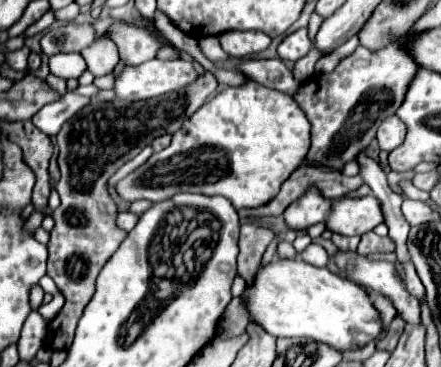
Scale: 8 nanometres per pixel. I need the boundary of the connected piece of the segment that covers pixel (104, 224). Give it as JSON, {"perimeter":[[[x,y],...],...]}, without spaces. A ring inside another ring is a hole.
{"perimeter":[[[203,72],[197,80],[189,84],[189,88],[179,88],[179,92],[169,92],[151,100],[111,100],[109,104],[91,102],[59,130],[57,162],[61,170],[61,180],[57,182],[57,192],[61,196],[61,206],[53,212],[55,228],[51,230],[51,240],[47,244],[47,274],[65,296],[65,306],[49,322],[49,336],[53,340],[47,340],[47,348],[67,350],[71,346],[77,320],[95,292],[95,280],[101,268],[127,236],[127,232],[117,226],[119,206],[109,194],[107,186],[111,174],[115,174],[115,170],[123,166],[129,158],[137,156],[147,144],[151,144],[153,138],[179,130],[183,122],[195,110],[199,110],[199,106],[215,90],[217,80],[213,78],[213,74]]]}

